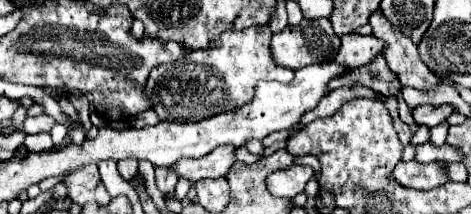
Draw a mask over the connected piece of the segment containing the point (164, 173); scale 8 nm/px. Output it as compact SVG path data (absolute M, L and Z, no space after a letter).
M156 167L156 185L162 193L174 193L174 187L178 183L178 173L170 167Z

